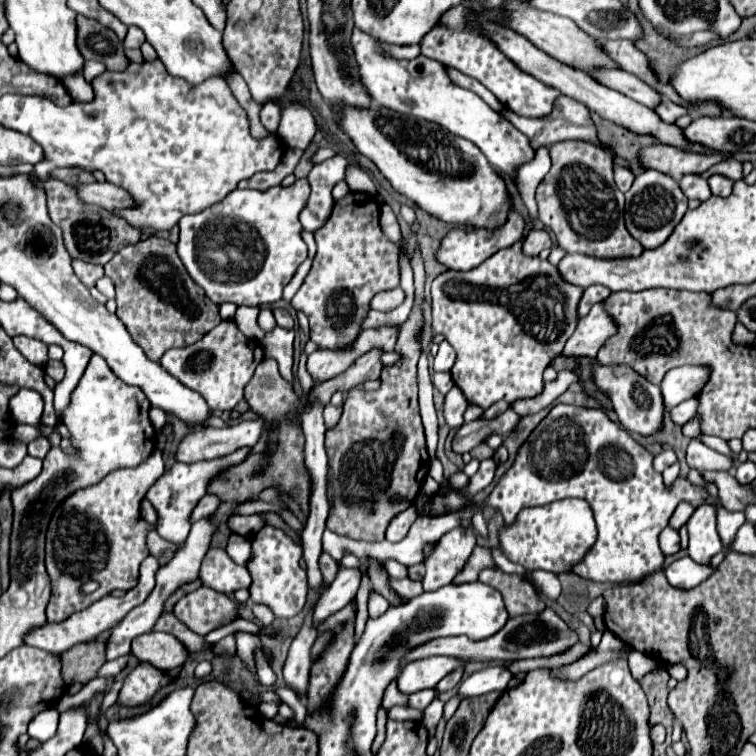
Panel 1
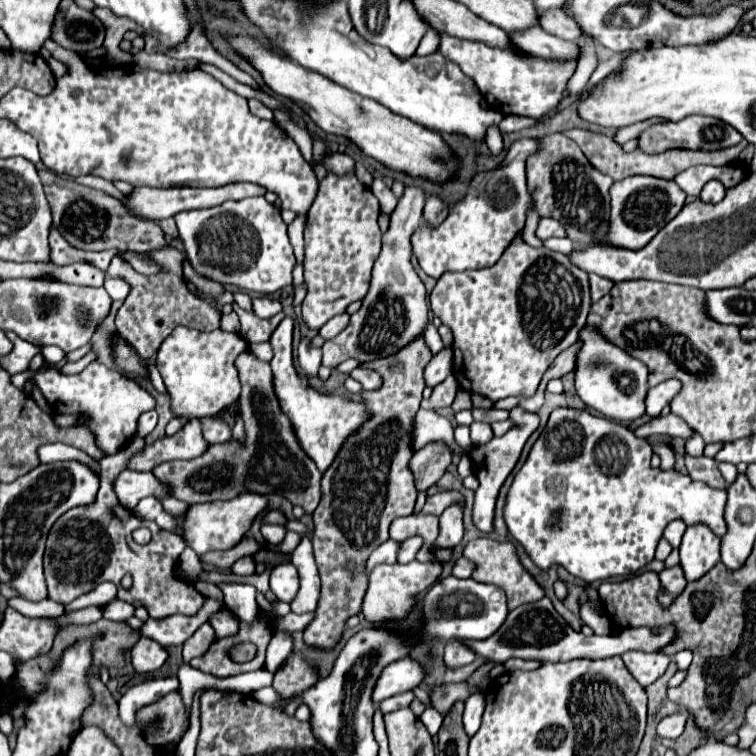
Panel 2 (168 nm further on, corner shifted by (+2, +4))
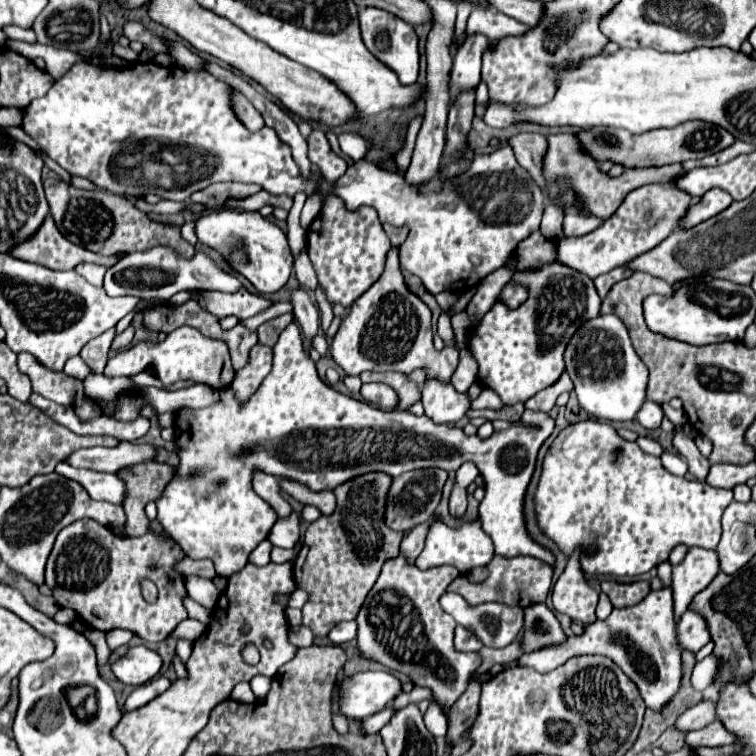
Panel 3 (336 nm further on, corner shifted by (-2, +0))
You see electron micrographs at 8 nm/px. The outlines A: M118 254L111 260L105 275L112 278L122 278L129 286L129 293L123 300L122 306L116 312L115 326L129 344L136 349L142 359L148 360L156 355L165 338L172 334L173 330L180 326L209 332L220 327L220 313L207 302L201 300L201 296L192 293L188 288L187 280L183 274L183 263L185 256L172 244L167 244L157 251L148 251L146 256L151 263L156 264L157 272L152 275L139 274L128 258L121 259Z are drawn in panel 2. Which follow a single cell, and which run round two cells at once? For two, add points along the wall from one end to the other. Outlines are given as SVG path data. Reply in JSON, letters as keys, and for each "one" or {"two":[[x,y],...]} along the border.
{"A":"one"}

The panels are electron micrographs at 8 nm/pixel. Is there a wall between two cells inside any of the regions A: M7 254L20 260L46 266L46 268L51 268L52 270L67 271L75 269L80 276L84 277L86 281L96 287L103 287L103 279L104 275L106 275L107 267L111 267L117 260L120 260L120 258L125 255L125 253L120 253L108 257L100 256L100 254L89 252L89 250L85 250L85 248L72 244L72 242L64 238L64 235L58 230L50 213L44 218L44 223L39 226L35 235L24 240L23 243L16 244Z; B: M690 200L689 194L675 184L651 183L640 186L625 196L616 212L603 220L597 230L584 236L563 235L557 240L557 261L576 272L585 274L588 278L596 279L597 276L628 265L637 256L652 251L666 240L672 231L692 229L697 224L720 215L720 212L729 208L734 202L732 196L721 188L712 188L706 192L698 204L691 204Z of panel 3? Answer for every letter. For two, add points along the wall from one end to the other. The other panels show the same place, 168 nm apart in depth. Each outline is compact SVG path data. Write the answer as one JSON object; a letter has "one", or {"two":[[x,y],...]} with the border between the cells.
{"A":{"two":[[106,267],[93,262],[81,262],[75,269]]},"B":{"two":[[691,204],[683,214],[676,226],[677,228]]}}

